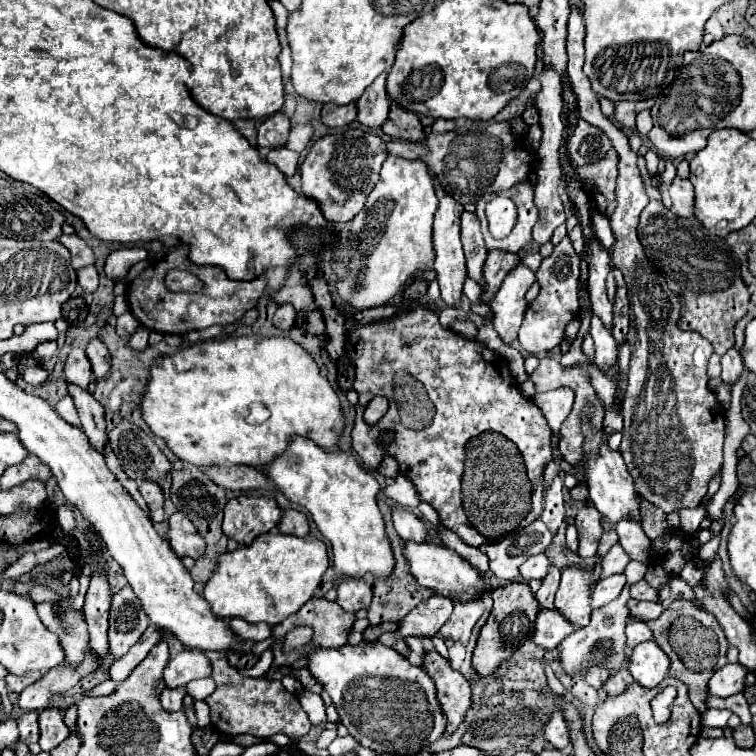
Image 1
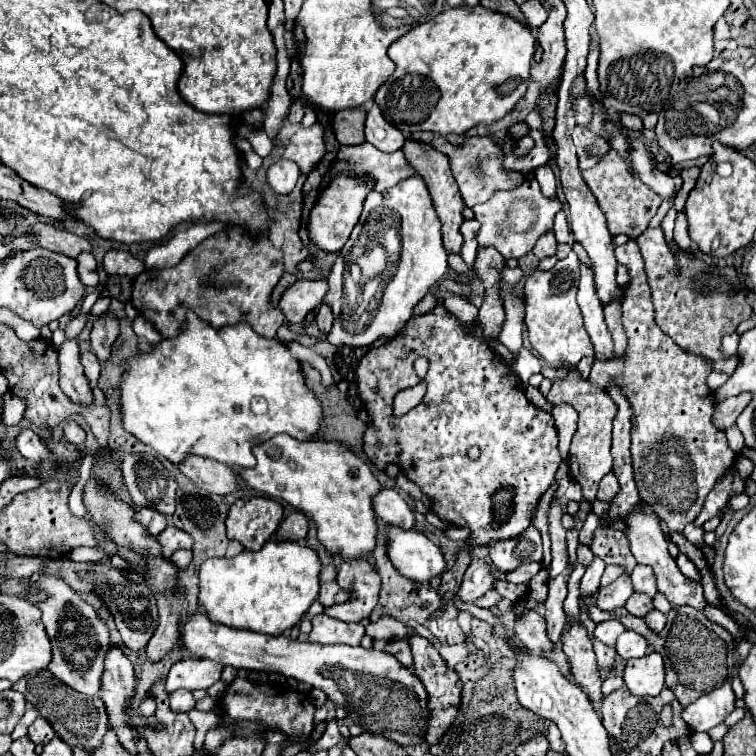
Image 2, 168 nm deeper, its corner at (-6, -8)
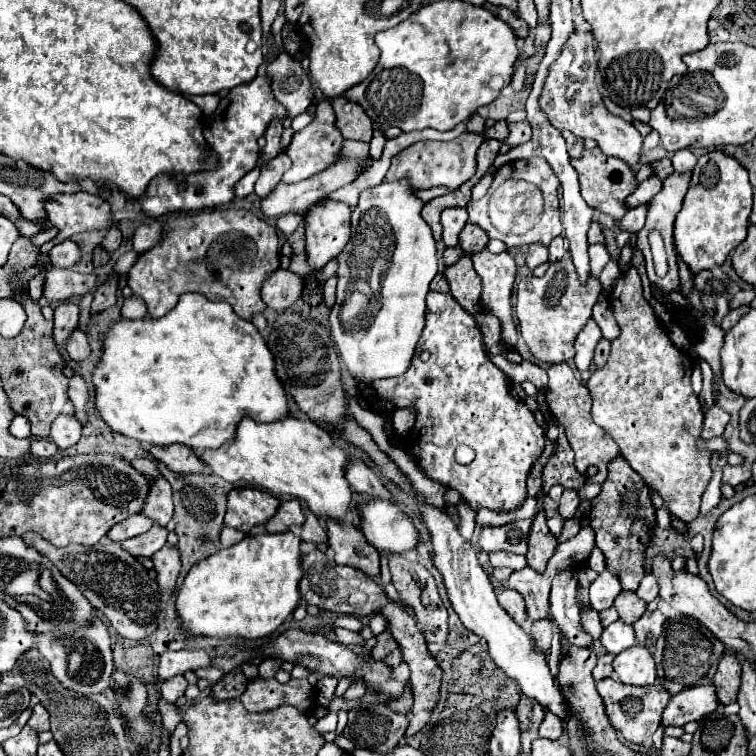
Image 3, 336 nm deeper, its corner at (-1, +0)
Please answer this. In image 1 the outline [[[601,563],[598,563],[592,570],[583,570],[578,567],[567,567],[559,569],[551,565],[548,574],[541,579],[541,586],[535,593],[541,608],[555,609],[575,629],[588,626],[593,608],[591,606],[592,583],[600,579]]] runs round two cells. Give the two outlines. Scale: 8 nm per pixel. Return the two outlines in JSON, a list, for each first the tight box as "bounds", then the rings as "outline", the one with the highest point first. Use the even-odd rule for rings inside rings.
[{"bounds":[554,563,601,629],"outline":[[[601,563],[592,570],[578,567],[561,569],[561,579],[555,594],[554,609],[560,612],[575,629],[588,626],[591,606],[592,583],[600,579]]]},{"bounds":[535,565,561,609],"outline":[[[551,565],[548,574],[544,579],[541,579],[541,586],[535,593],[535,598],[541,608],[554,609],[555,594],[558,590],[560,579],[561,569]]]}]

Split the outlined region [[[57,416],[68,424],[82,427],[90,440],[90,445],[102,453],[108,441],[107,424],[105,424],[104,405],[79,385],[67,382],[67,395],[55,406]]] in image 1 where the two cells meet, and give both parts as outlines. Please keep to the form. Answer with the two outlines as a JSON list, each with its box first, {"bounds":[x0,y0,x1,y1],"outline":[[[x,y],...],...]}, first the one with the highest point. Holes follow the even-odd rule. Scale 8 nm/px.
[{"bounds":[67,382,108,453],"outline":[[[67,382],[67,395],[72,398],[76,406],[82,430],[88,436],[90,445],[102,453],[104,444],[108,441],[104,405],[100,404],[95,395],[88,392],[87,389],[70,382]]]},{"bounds":[55,395,81,427],"outline":[[[69,395],[58,401],[58,405],[55,406],[55,412],[57,416],[60,416],[61,420],[64,420],[68,424],[81,427],[81,420],[76,411],[76,406]]]}]

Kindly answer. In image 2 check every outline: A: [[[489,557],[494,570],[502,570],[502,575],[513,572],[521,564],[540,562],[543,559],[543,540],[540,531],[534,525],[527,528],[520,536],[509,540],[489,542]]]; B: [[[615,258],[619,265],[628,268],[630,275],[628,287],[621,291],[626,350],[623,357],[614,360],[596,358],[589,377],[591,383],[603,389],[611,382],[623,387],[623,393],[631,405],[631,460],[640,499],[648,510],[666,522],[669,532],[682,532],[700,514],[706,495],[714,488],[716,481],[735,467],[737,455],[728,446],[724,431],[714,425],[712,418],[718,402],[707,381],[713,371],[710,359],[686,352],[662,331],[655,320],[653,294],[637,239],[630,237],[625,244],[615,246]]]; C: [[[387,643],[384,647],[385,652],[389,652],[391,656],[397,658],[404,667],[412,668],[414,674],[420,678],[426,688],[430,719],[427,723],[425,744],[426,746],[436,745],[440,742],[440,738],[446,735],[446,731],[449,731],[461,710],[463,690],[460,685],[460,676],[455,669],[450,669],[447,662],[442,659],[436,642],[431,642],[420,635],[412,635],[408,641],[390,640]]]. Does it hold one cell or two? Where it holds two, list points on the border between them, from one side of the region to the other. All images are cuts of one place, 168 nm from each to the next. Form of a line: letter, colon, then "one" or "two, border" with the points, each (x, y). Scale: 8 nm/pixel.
A: one
B: one
C: two, border (407, 641), (412, 655), (412, 667)

